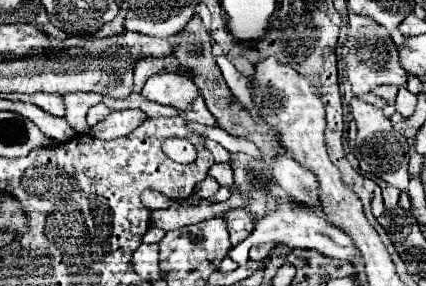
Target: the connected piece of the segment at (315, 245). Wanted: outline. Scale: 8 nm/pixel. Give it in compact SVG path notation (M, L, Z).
M276 198L274 202L274 208L272 212L268 212L254 228L254 232L244 240L240 242L238 246L234 246L230 250L230 258L236 262L236 264L244 264L248 260L248 250L256 244L264 244L264 242L272 242L272 244L284 244L284 246L290 246L290 248L312 248L312 250L318 250L320 254L324 256L330 256L330 258L344 258L344 260L350 260L352 264L356 264L360 268L360 254L356 252L352 240L340 232L338 228L330 226L326 222L326 218L320 216L318 210L306 206L306 204L300 204L300 202L294 202L290 198Z

